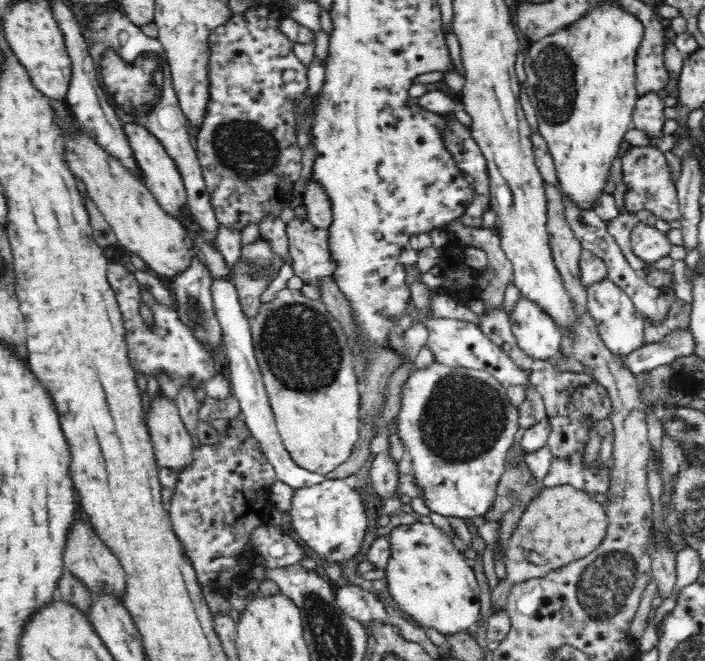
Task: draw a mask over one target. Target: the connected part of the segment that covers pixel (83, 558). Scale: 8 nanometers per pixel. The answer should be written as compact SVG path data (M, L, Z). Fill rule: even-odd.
M79 506L74 520L70 522L68 532L66 532L63 564L64 568L70 570L75 576L80 577L80 580L85 582L91 590L98 588L100 582L107 582L111 592L121 595L122 588L124 588L125 573L120 560L110 551L110 546L102 541L93 524Z

